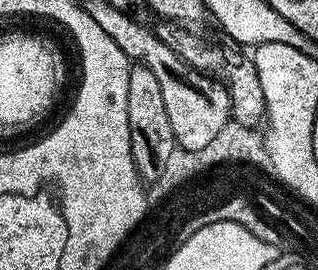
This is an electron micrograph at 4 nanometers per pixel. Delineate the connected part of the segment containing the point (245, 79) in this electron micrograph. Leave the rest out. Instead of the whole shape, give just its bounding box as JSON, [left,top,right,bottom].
[155,21,266,127]

